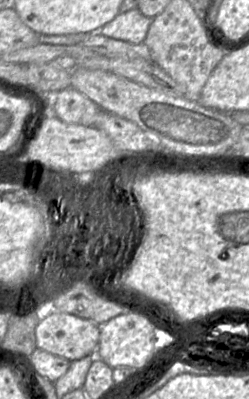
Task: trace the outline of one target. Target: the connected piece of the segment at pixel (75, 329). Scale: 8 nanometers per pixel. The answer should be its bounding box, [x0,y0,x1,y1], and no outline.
[36,313,100,361]

